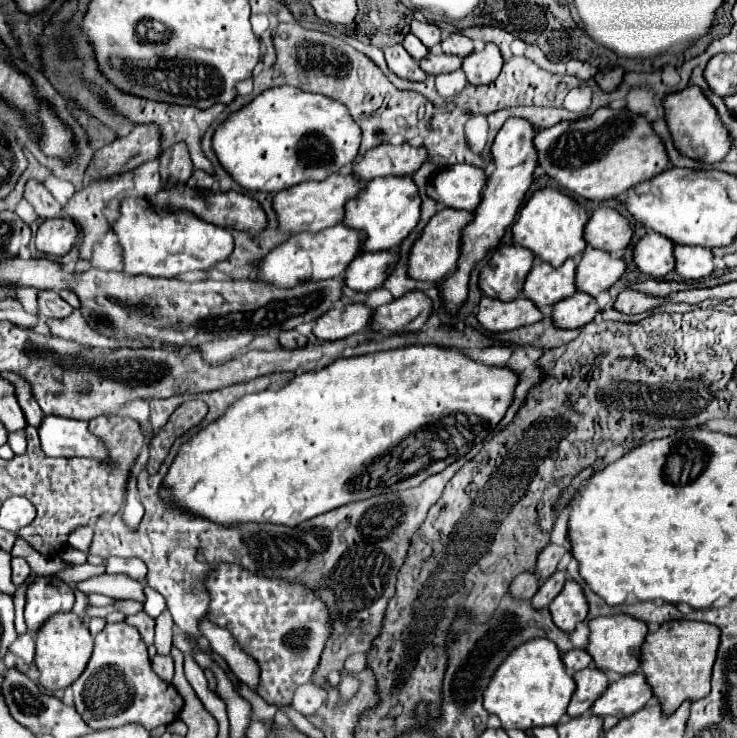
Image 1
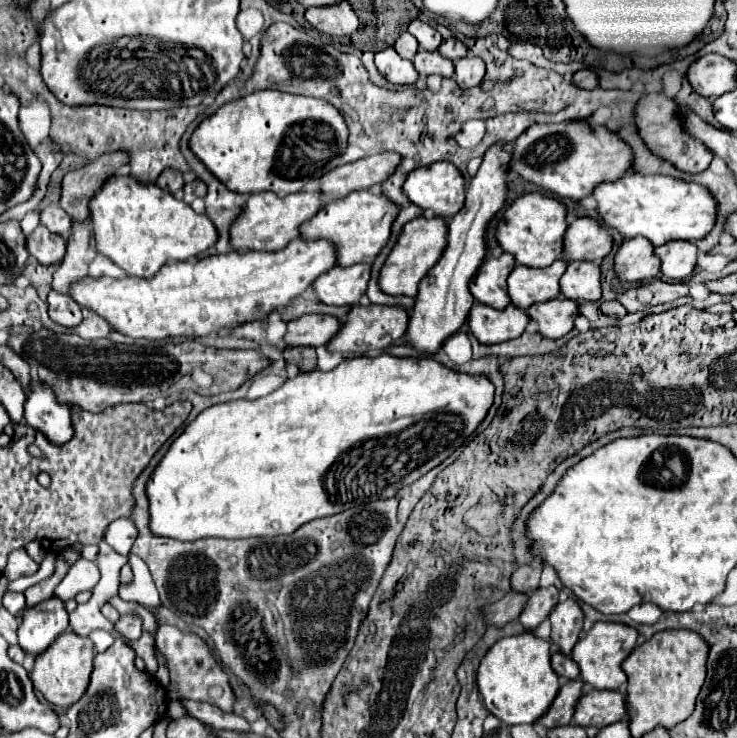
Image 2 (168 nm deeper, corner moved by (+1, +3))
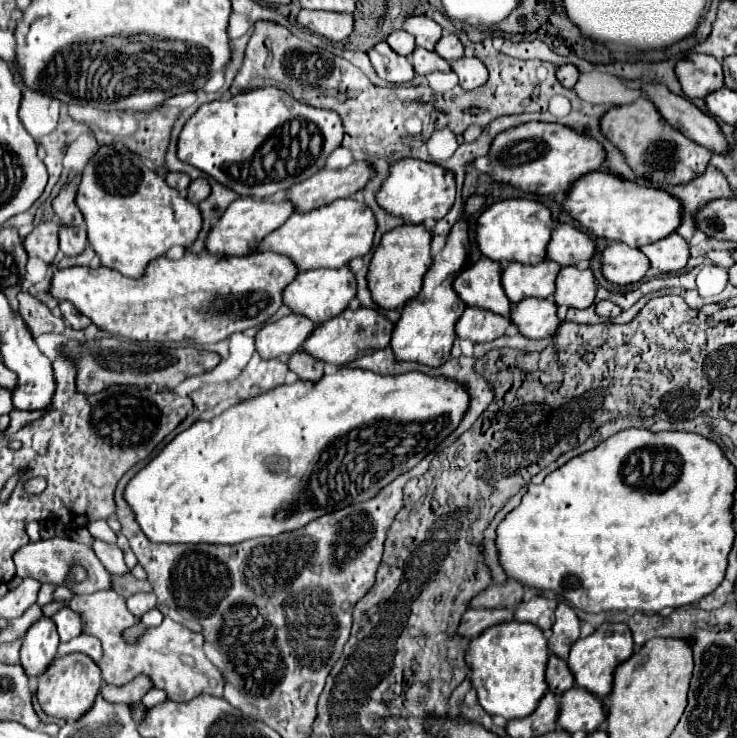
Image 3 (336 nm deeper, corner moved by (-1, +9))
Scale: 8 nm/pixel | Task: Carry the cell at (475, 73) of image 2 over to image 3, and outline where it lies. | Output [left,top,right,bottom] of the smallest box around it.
[451,57,487,91]

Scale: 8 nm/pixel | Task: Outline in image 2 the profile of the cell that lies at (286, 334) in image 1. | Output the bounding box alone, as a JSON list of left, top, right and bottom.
[283,347,317,373]

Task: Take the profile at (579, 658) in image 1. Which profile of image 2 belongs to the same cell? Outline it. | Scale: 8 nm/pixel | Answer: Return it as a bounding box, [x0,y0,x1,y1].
[551,653,579,681]

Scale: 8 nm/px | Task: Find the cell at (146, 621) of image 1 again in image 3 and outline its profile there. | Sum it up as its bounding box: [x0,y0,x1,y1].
[13,537,113,595]

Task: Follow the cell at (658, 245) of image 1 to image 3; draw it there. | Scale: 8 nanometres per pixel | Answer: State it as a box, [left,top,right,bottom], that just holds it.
[603,243,649,285]

